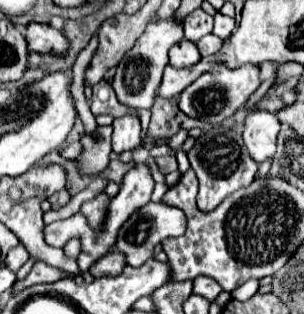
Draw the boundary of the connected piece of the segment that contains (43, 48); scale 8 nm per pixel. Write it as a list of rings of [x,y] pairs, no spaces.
[[[36,22],[28,24],[26,40],[28,40],[30,50],[38,54],[64,56],[68,52],[68,38],[48,24],[36,24]]]

